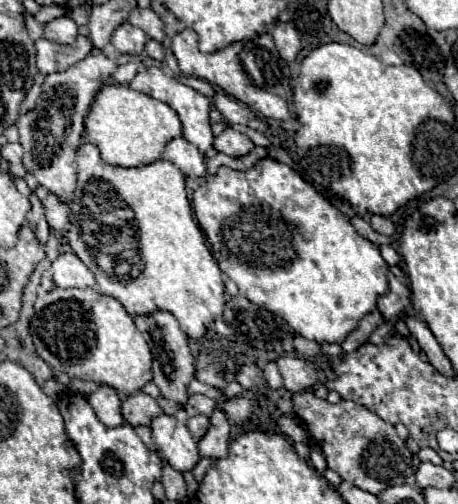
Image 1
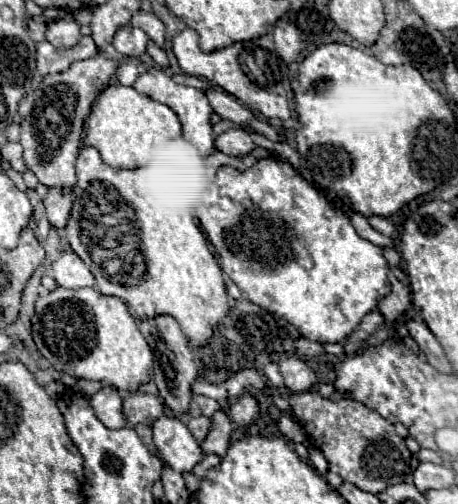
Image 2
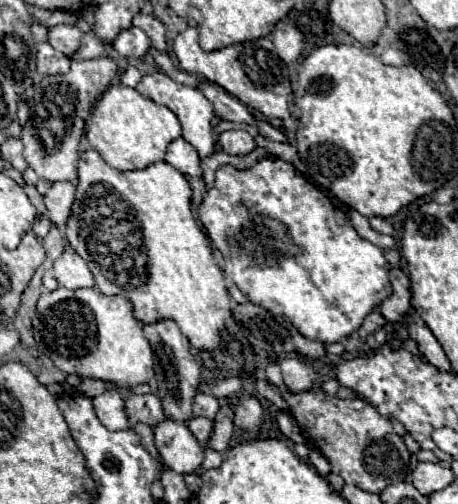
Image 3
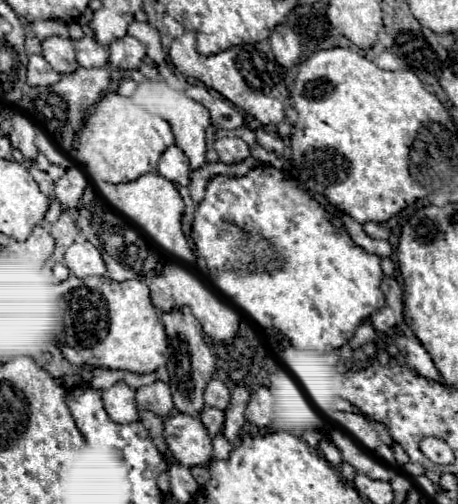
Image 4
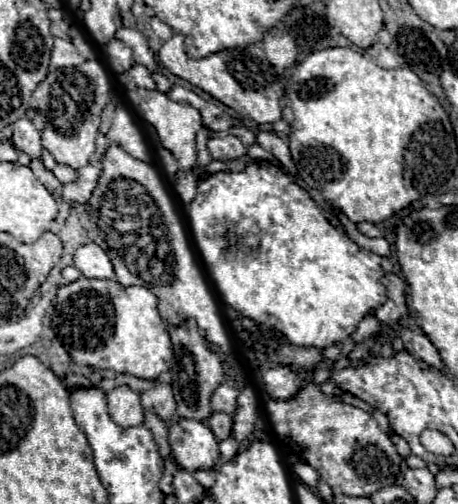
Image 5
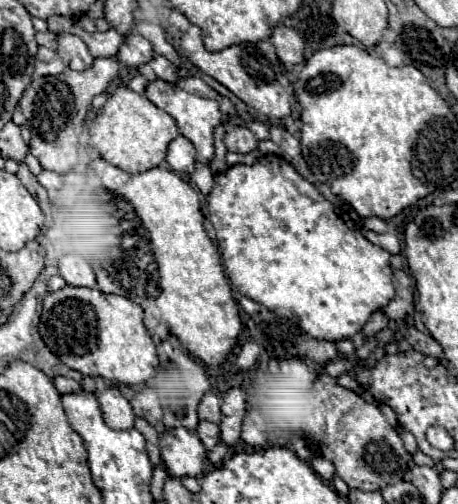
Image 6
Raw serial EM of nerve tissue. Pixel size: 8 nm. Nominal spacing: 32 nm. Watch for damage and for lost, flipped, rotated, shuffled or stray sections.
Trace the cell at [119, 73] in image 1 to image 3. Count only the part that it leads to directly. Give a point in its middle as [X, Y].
[131, 78]

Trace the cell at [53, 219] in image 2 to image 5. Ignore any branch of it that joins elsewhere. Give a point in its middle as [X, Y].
[79, 192]

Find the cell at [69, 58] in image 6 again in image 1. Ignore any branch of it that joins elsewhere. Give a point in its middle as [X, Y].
[64, 31]

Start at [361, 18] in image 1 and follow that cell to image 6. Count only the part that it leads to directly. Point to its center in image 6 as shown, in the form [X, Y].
[363, 12]

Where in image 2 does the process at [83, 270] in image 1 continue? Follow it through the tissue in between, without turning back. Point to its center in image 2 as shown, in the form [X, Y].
[70, 272]

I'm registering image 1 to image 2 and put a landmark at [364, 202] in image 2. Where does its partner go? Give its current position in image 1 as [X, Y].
[364, 202]

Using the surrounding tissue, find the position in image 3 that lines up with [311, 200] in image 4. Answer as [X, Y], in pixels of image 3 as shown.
[318, 192]

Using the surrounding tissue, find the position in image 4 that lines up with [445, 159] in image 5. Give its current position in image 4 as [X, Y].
[450, 157]

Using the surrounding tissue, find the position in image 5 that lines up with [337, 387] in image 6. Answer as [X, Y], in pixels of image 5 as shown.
[325, 393]

